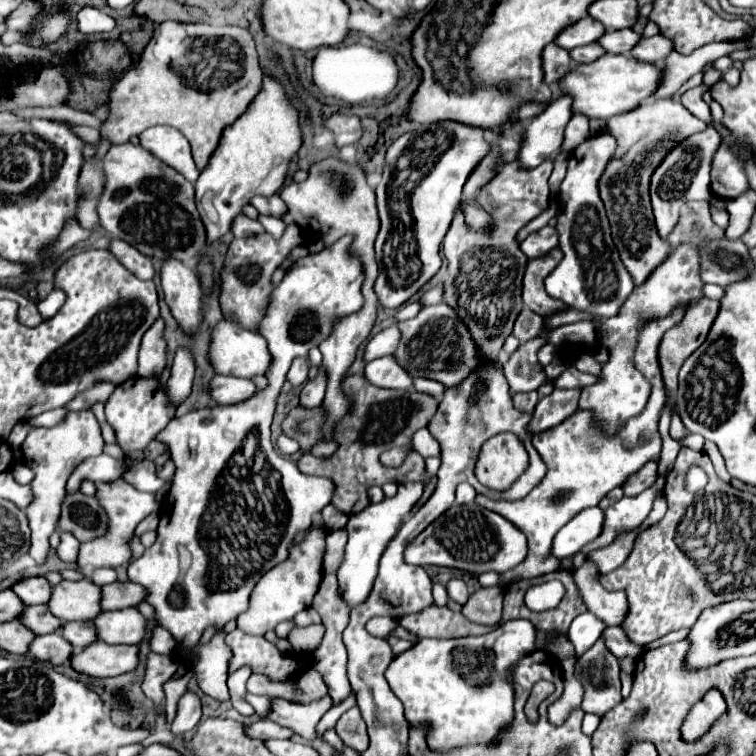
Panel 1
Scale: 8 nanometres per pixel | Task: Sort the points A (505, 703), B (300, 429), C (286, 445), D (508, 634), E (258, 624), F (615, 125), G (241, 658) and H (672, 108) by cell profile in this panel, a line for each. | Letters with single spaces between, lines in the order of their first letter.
A D
B
C
E
F H
G

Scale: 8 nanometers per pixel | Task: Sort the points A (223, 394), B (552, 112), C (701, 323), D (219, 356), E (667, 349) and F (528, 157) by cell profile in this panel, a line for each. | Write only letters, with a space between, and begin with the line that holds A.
A
B F
C E
D

